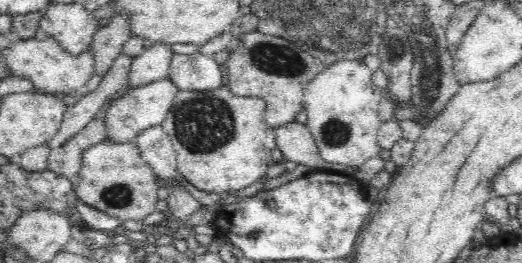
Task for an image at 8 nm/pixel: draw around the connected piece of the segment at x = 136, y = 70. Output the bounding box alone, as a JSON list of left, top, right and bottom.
[127,44,174,88]

